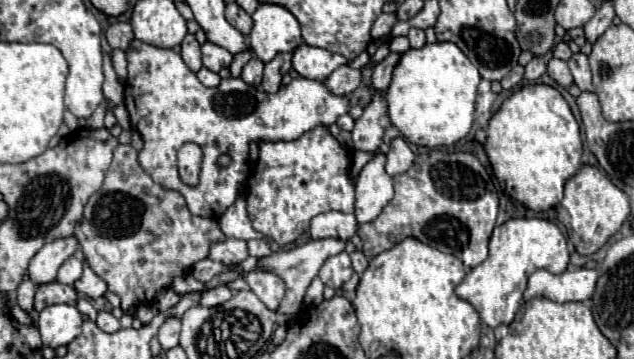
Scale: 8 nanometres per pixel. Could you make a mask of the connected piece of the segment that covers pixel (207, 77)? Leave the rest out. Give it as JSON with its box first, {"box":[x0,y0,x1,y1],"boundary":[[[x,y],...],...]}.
{"box":[197,66,221,88],"boundary":[[[205,66],[197,72],[197,78],[201,80],[201,84],[205,84],[205,86],[209,86],[209,88],[217,86],[217,84],[219,84],[219,80],[221,80],[217,72],[211,72],[211,70],[207,70]]]}

